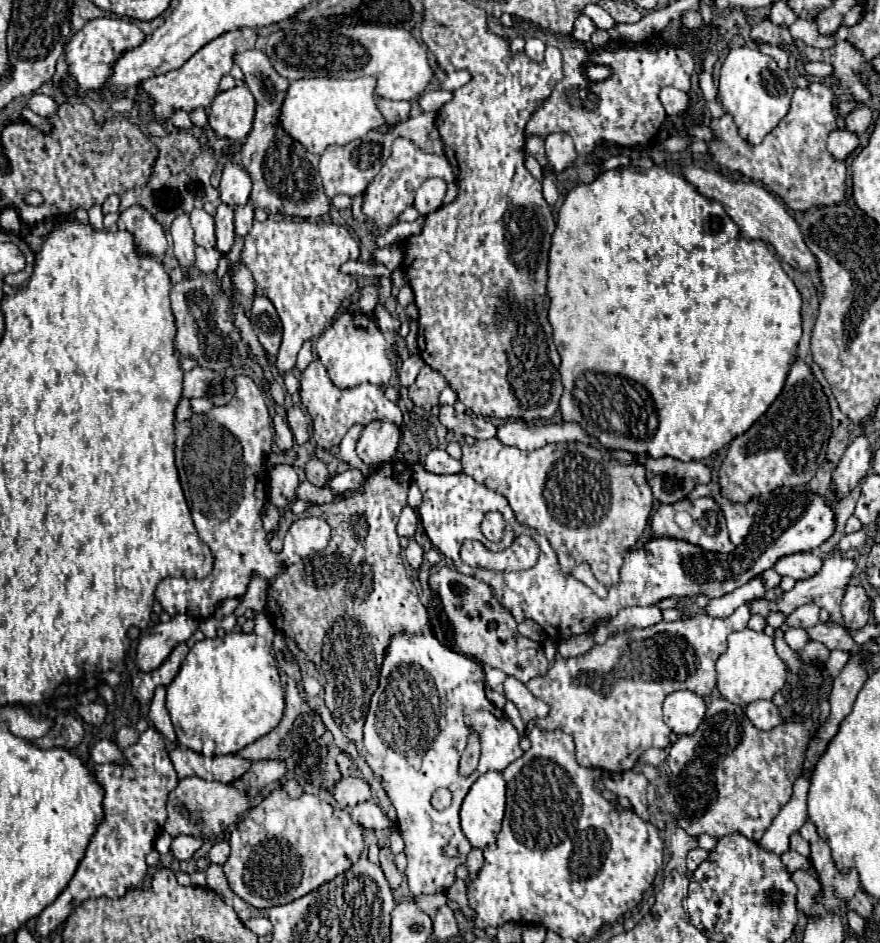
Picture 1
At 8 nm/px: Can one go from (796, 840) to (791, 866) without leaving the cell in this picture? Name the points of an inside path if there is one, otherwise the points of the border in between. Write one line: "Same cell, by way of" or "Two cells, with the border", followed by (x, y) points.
Two cells, with the border (790, 849), (794, 850), (795, 852), (798, 852), (799, 854), (801, 854), (801, 856), (806, 856), (807, 858), (810, 858)

